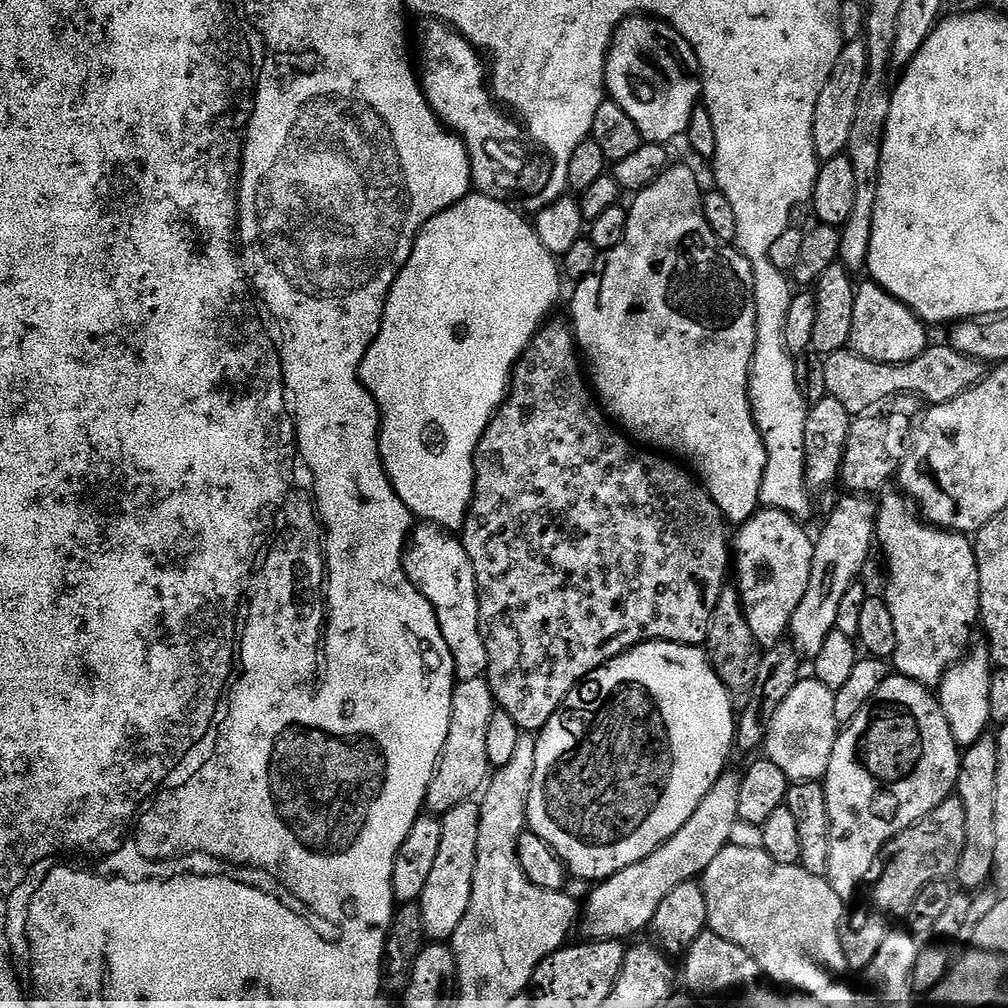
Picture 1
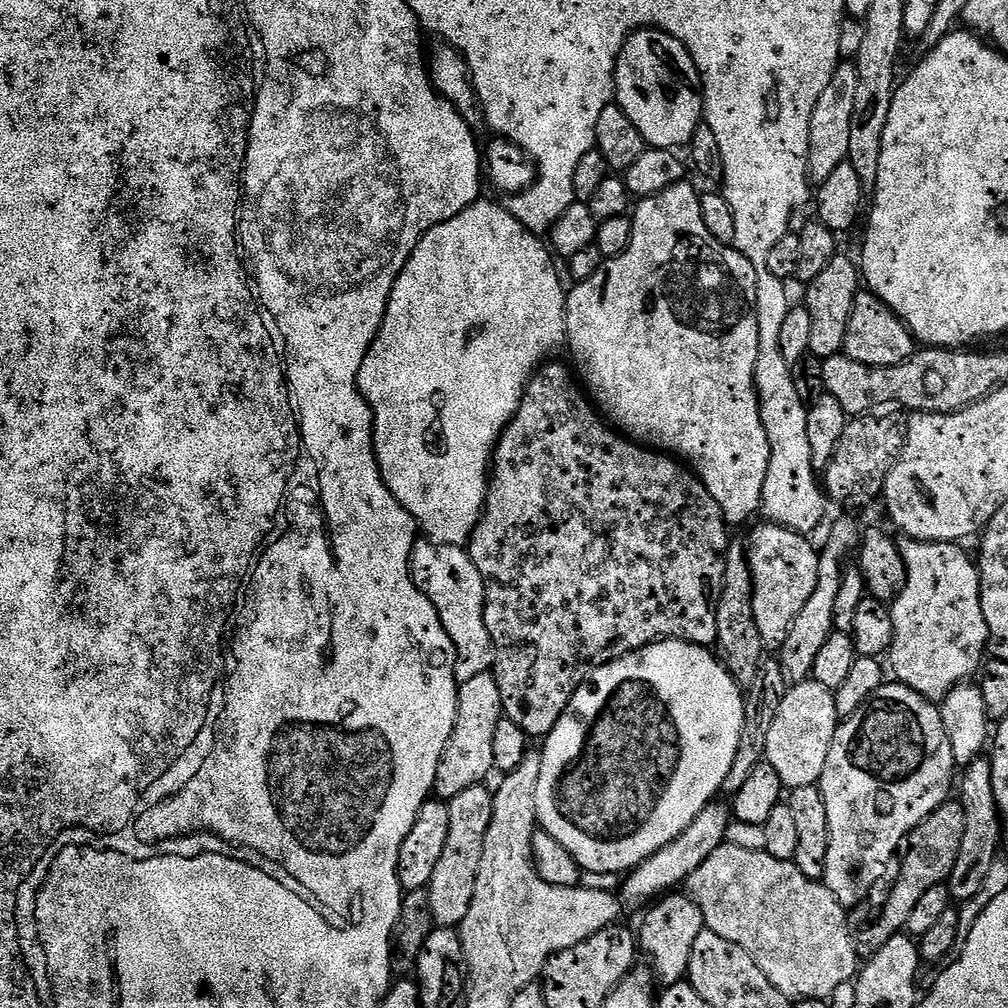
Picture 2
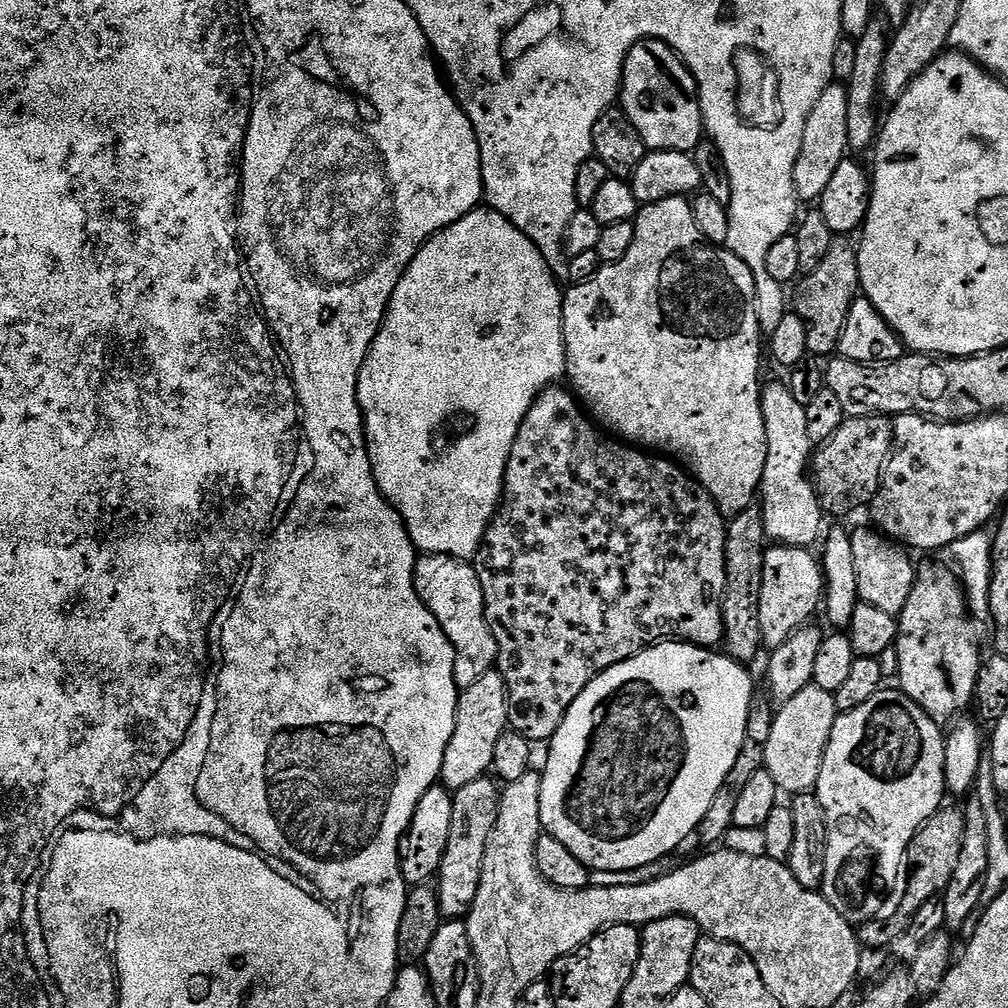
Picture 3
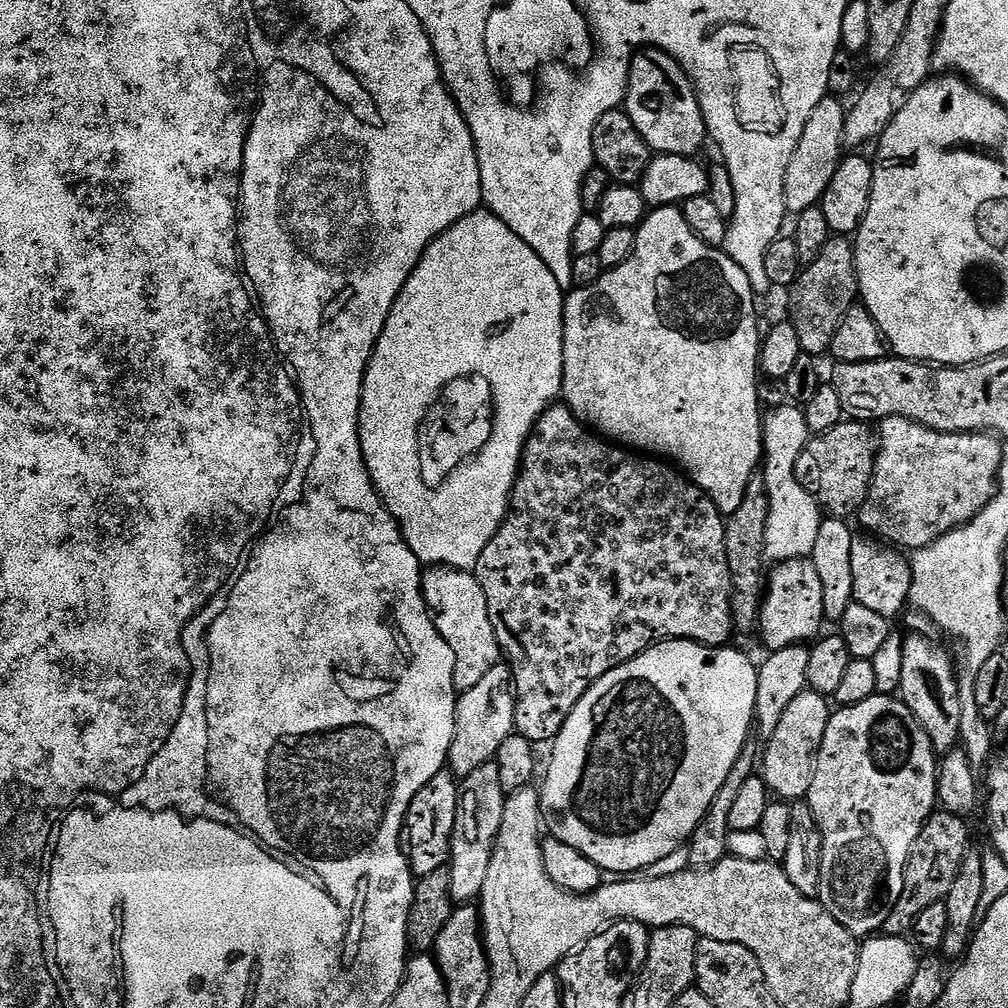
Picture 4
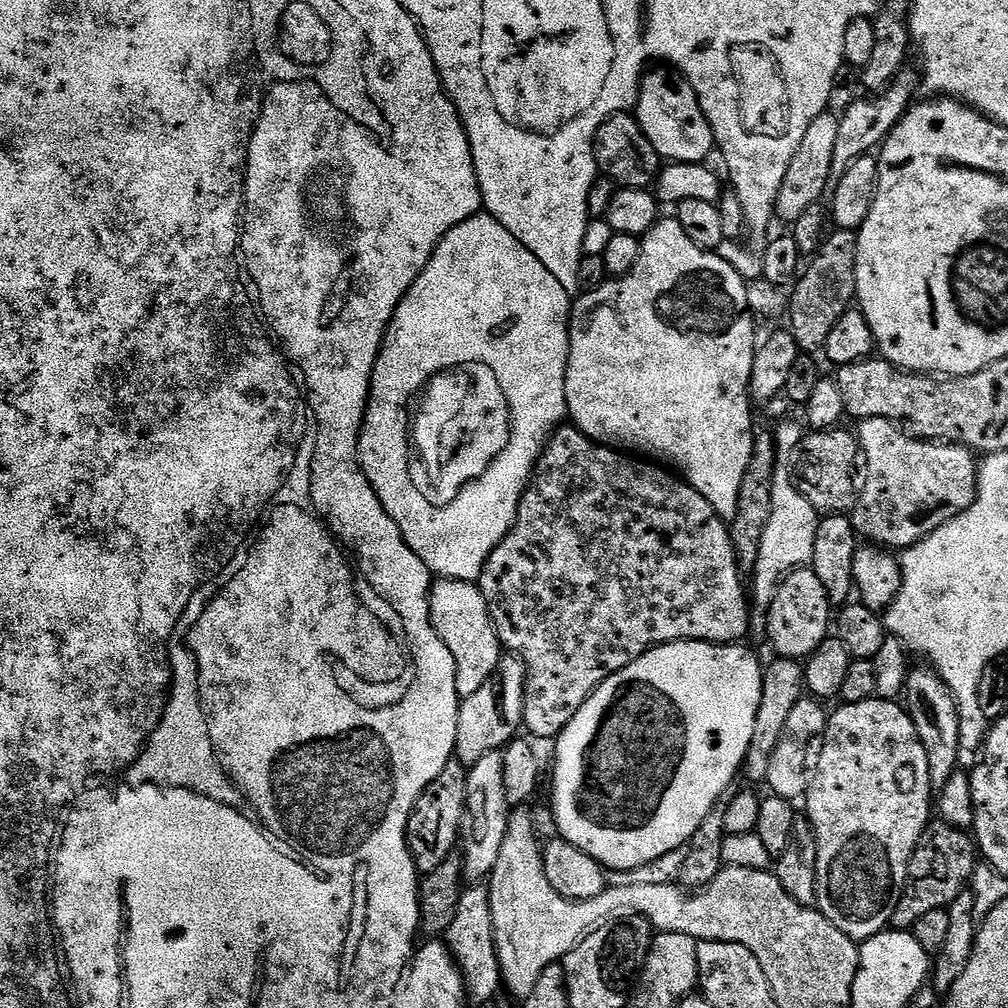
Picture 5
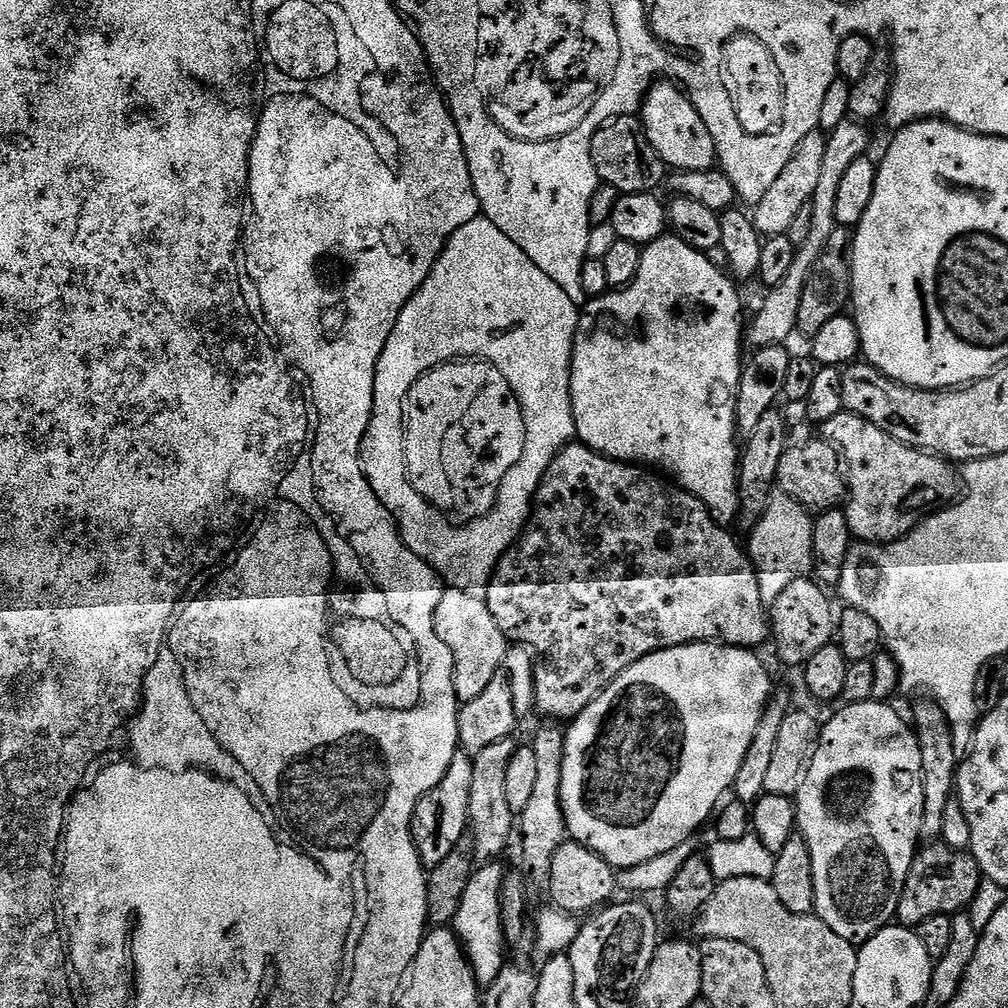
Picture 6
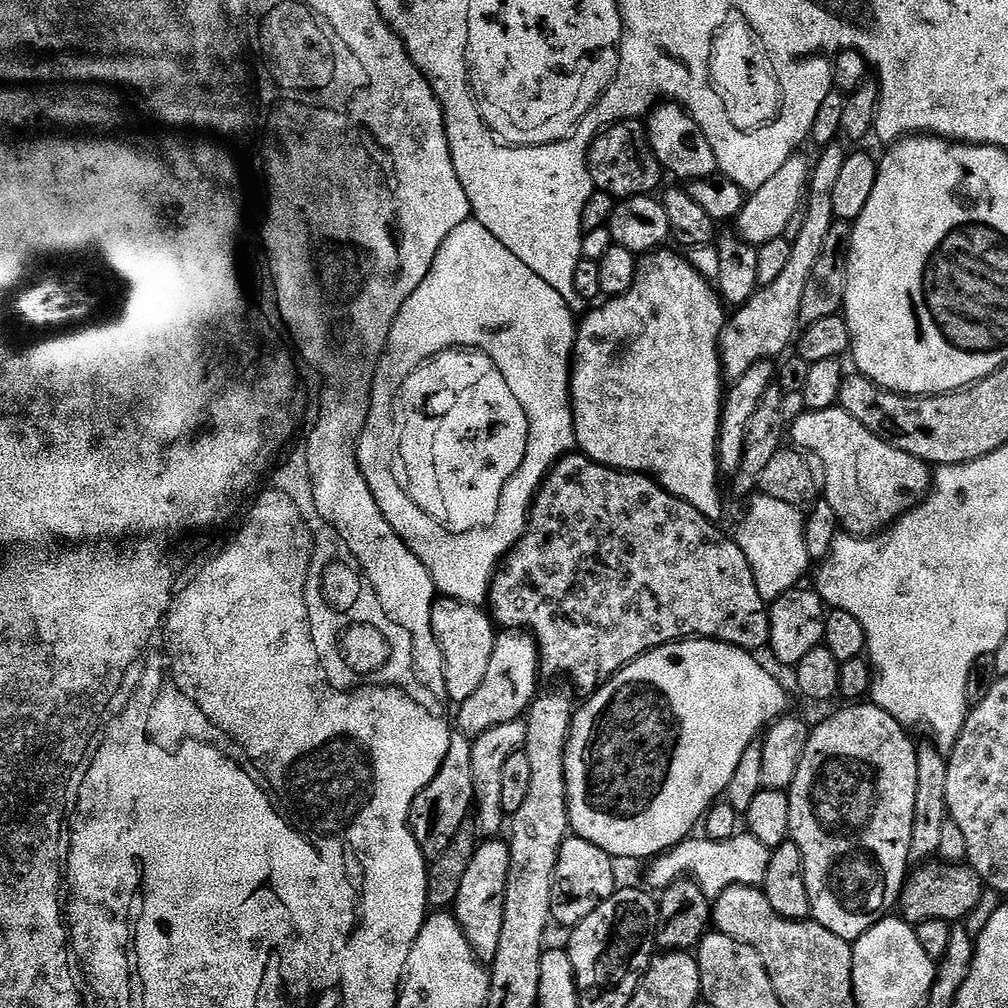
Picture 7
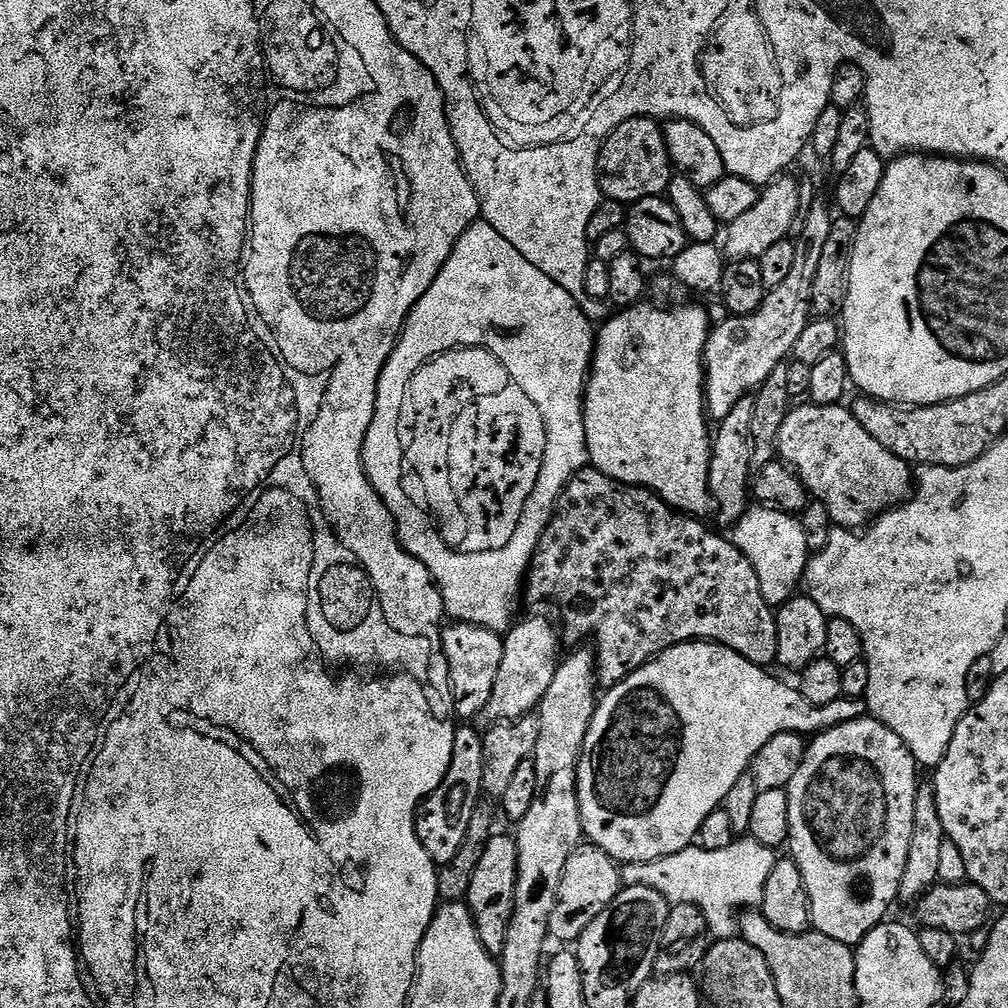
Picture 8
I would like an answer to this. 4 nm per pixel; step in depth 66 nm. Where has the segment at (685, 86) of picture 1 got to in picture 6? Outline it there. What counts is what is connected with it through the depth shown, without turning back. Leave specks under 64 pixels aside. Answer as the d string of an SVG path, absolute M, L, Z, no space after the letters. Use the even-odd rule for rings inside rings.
M667 78L657 80L644 98L642 119L646 138L650 138L650 146L658 150L669 169L681 172L706 172L717 163L714 138L710 130L706 130L702 114L698 114L694 102L681 85Z

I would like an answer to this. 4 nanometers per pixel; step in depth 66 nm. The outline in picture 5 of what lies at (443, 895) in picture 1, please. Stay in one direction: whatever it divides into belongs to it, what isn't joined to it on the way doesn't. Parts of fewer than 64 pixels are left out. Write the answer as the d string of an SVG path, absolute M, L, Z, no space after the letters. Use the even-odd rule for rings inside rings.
M503 751L491 752L468 768L468 801L459 838L464 857L464 879L468 882L484 882L491 877L494 866L498 866L498 854L506 838L510 805L502 775L503 757Z

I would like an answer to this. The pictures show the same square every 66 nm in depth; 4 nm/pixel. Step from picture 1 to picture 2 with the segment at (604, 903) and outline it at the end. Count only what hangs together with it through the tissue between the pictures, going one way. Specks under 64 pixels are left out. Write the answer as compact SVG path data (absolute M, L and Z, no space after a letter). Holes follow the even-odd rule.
M720 803L707 804L702 810L702 814L698 814L698 818L694 818L694 822L690 822L690 826L686 826L684 833L678 838L674 838L674 842L670 842L662 850L658 850L653 856L646 858L639 866L627 873L625 880L628 881L624 884L624 892L622 891L622 900L625 905L644 903L647 905L649 902L679 889L676 887L679 884L681 887L687 882L694 874L694 870L698 870L698 866L702 866L702 862L706 862L706 858L710 858L710 854L714 854L714 850L718 850L721 844L725 843L724 835L734 817L729 805Z

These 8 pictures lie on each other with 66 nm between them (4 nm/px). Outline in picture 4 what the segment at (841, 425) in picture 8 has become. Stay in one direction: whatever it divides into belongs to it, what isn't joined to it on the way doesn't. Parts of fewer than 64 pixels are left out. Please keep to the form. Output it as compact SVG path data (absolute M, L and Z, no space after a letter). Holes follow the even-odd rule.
M901 416L886 417L885 420L879 421L878 428L880 428L880 432L878 430L879 452L876 455L876 468L873 470L873 480L869 486L868 497L864 502L863 508L858 512L860 528L867 530L873 537L877 537L900 550L907 550L906 548L919 550L927 544L932 544L938 538L942 538L948 532L961 528L963 524L969 524L995 498L1000 479L1000 466L1006 460L1003 450L1000 449L1001 441L997 437L983 432L936 432L932 428L915 424L913 420L907 420Z

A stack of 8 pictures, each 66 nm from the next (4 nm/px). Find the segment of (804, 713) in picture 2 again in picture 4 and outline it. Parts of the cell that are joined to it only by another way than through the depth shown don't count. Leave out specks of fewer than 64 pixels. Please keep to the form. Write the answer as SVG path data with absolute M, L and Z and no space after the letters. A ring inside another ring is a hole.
M805 690L798 694L798 698L794 698L794 702L790 702L786 714L782 714L782 722L778 722L778 730L767 737L766 747L762 752L762 775L773 797L784 802L795 802L807 797L816 769L816 755L822 746L822 738L833 713L828 704L829 697Z

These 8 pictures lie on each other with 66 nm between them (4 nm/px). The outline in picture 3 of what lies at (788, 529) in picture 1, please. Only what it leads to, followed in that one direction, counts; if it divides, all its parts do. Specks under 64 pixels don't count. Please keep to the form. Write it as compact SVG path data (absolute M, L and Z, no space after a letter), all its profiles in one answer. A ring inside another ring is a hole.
M777 543L764 553L762 574L762 626L763 647L775 650L802 627L809 623L812 615L819 613L824 599L824 570L819 559L811 556L807 547Z

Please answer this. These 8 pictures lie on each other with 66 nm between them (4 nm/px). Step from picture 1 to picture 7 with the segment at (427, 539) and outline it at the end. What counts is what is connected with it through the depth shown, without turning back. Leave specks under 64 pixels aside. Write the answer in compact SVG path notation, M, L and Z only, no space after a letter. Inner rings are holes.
M445 599L433 609L432 629L444 655L444 676L449 701L453 705L463 706L475 698L479 688L484 687L484 679L487 678L495 657L497 625L487 611L476 606L459 604L457 600Z

